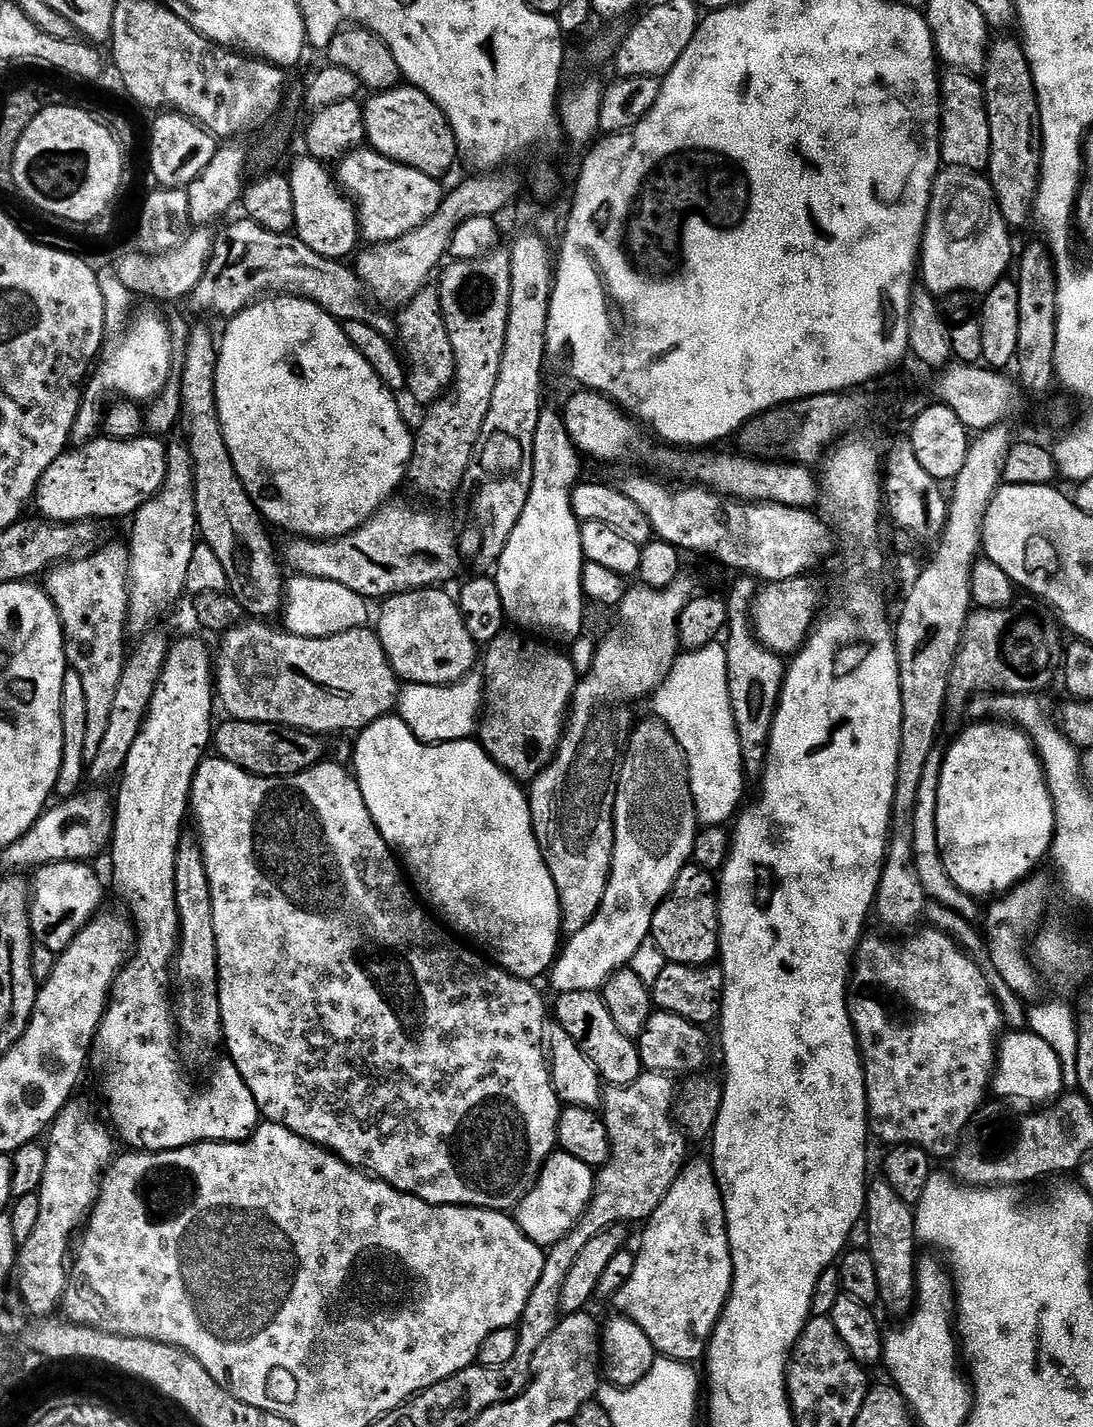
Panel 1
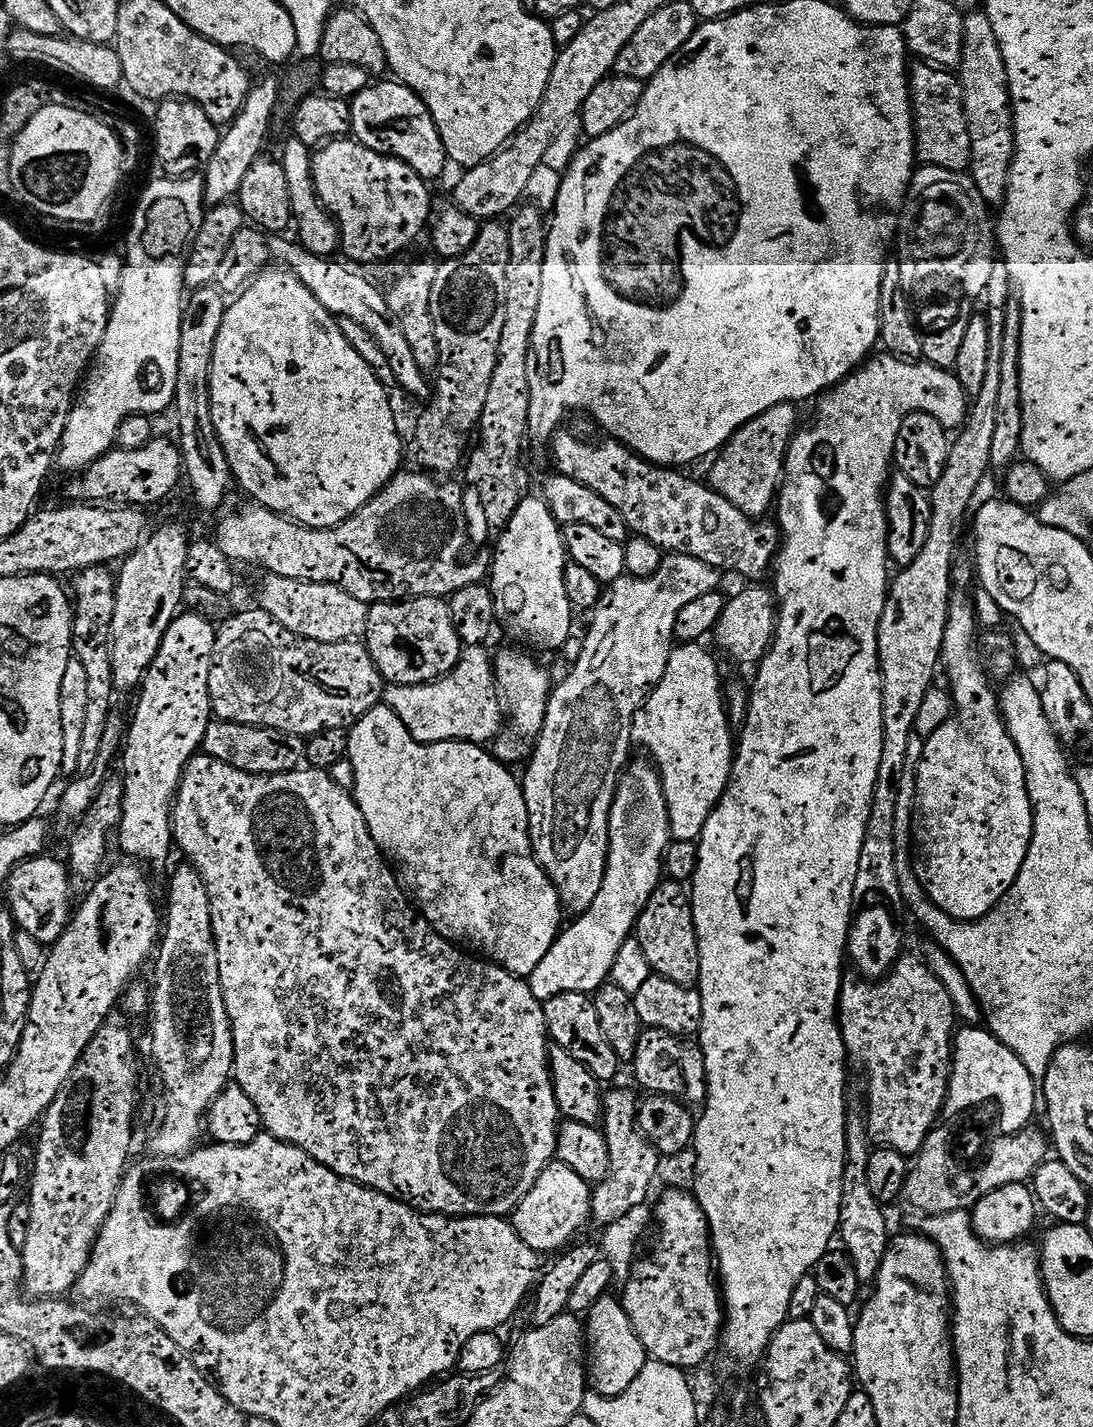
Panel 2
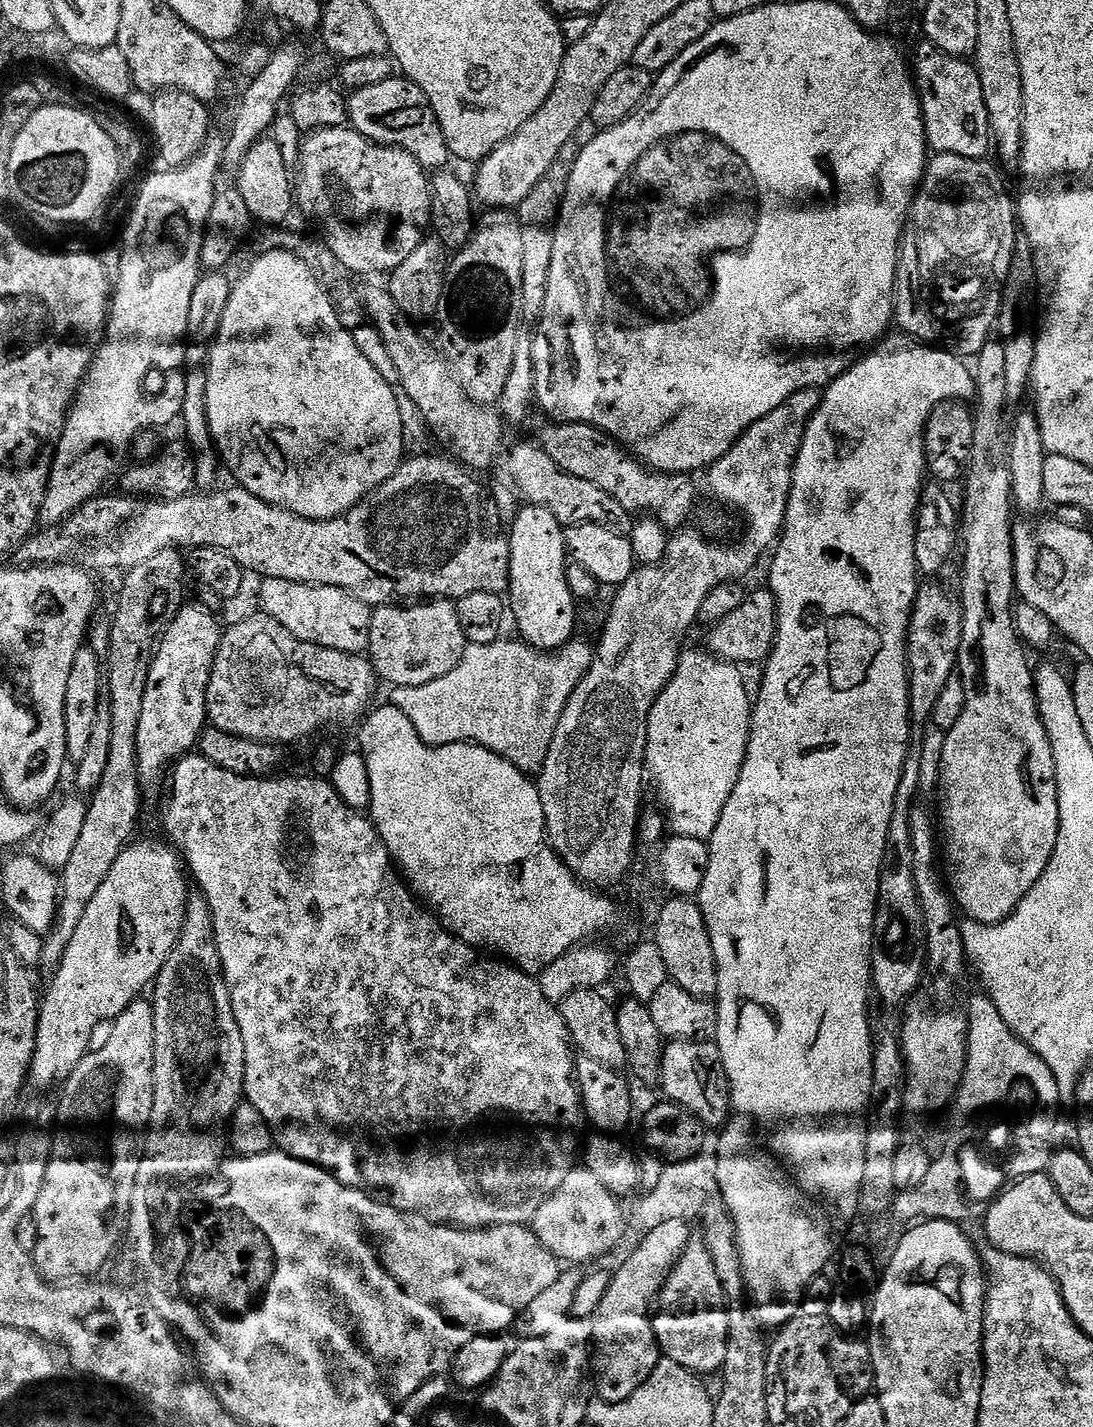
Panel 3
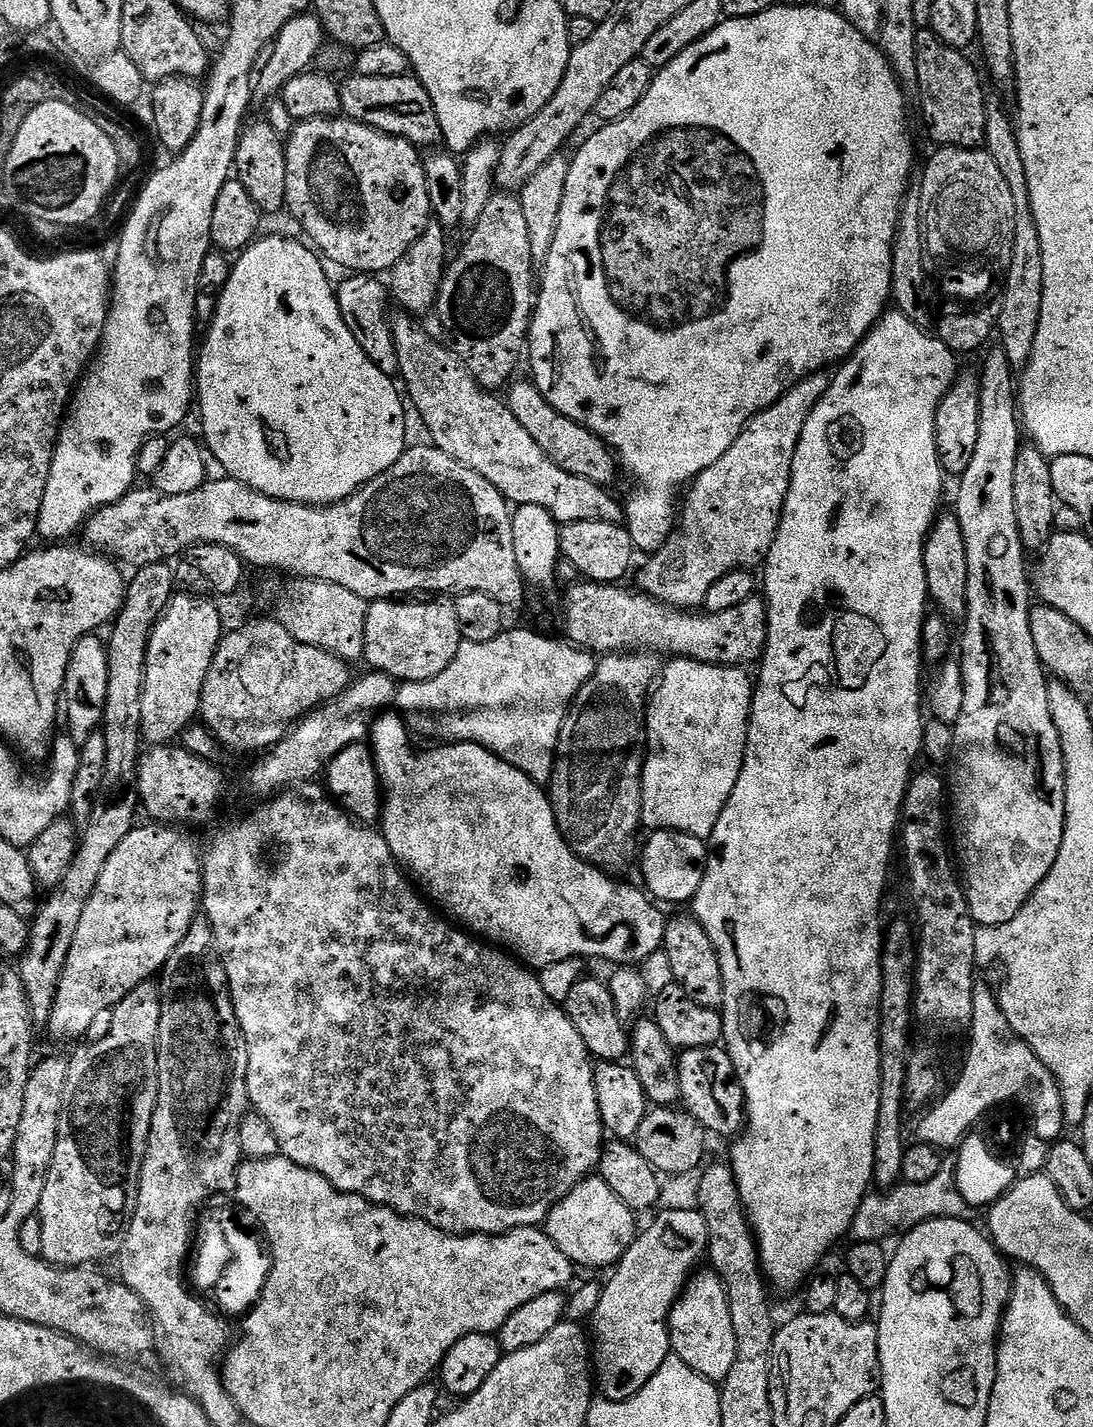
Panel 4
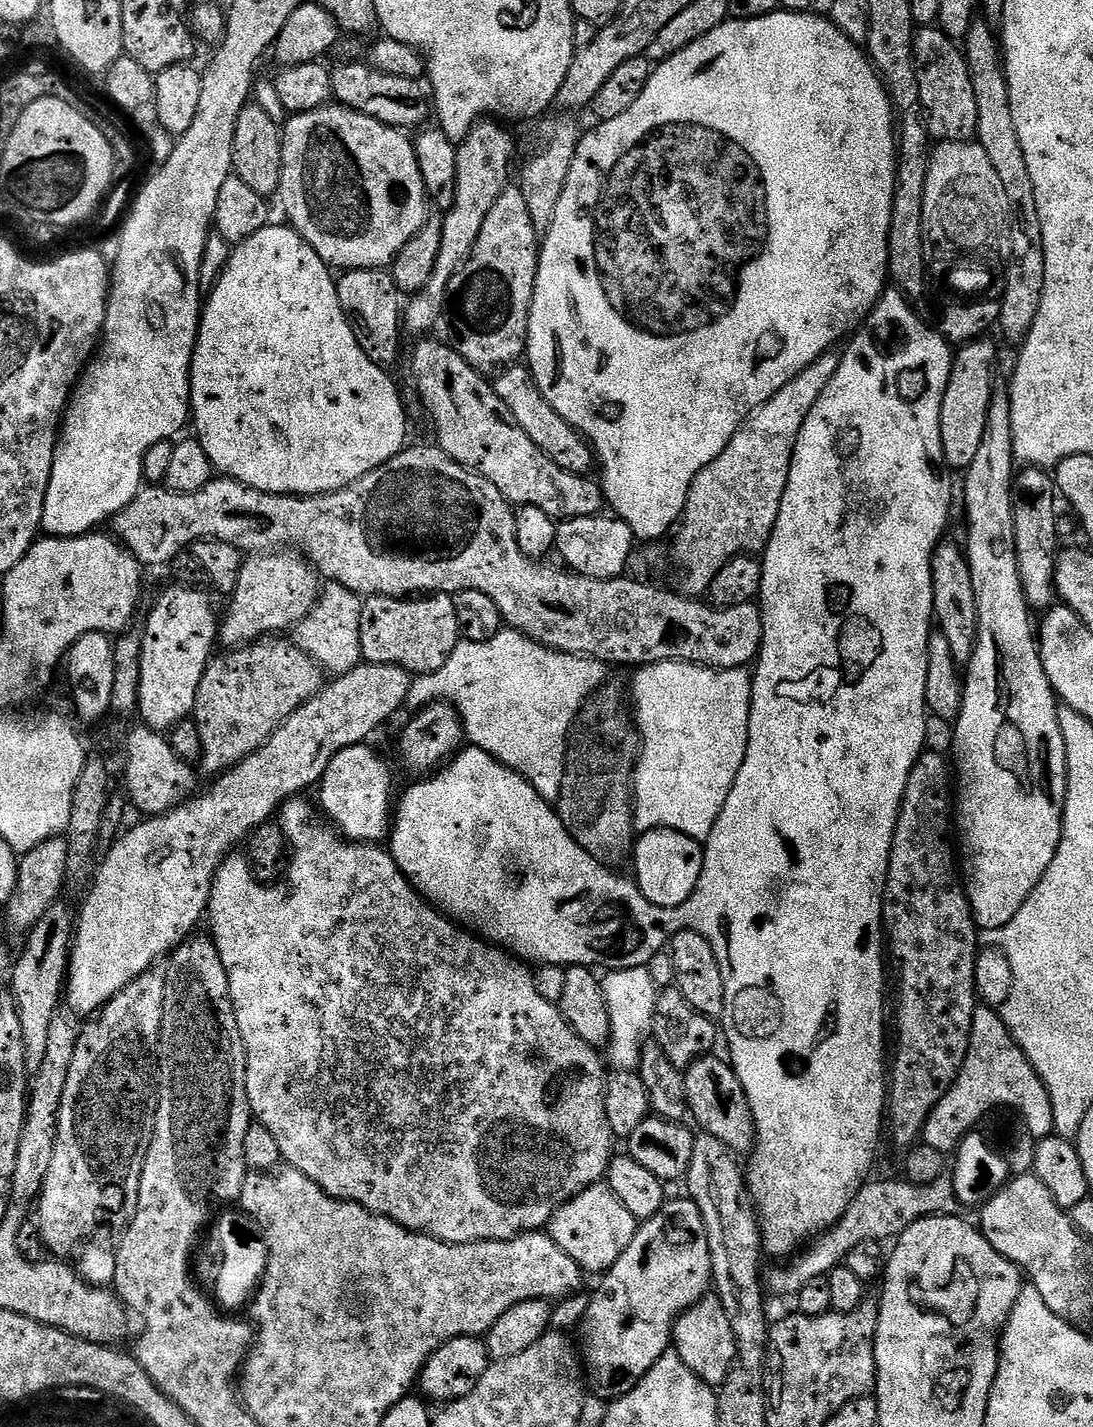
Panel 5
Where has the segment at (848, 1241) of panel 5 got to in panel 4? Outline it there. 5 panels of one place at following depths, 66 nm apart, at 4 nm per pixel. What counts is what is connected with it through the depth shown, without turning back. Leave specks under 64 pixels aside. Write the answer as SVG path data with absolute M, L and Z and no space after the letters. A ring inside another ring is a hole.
M948 1158L943 1159L938 1172L930 1180L920 1183L901 1182L896 1186L865 1196L855 1214L850 1229L851 1237L857 1241L883 1241L884 1237L902 1229L915 1228L932 1219L973 1221L978 1214L977 1209L967 1204L962 1198L955 1176L955 1163Z

